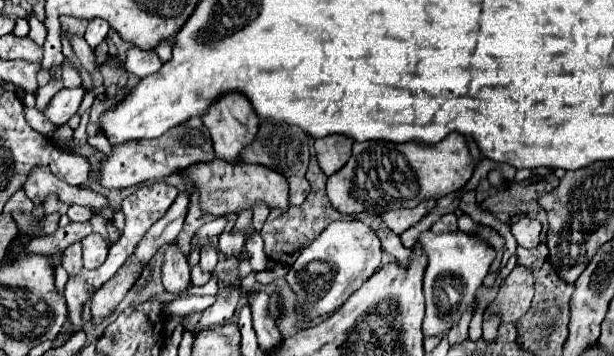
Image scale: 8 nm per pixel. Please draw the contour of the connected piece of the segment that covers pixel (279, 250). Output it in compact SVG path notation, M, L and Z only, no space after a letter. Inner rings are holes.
M314 155L310 159L306 179L310 183L310 193L308 193L306 201L300 207L290 207L288 211L272 209L264 223L264 229L262 229L266 257L270 261L276 261L286 267L290 267L296 261L296 257L302 253L302 249L308 247L308 243L312 243L312 239L316 239L316 235L320 235L320 231L324 231L324 227L328 227L332 221L342 219L342 213L338 213L326 197L326 175L322 173Z

